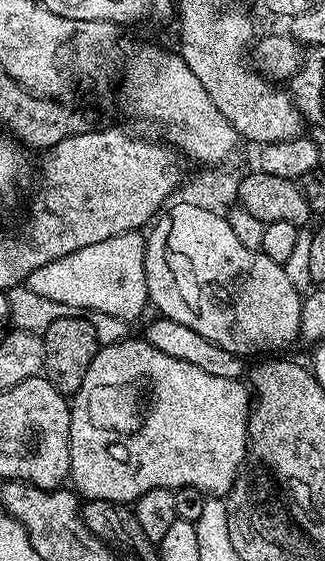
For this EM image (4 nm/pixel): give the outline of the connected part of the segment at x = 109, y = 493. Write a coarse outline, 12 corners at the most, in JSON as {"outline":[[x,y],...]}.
{"outline":[[97,347],[71,397],[70,484],[231,492],[250,388]]}

